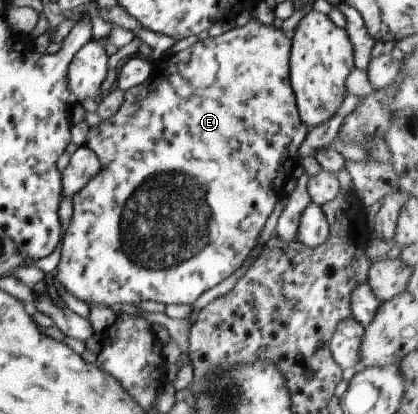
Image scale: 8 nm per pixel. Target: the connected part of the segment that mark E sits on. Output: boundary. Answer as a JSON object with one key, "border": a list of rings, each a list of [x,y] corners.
{"border":[[[252,18],[244,26],[234,26],[223,31],[220,36],[208,36],[182,51],[166,54],[169,58],[167,61],[170,61],[168,69],[162,70],[154,66],[150,76],[142,84],[125,90],[124,102],[118,108],[118,112],[112,118],[101,119],[96,126],[88,127],[84,144],[90,152],[96,154],[99,171],[71,198],[72,214],[64,230],[59,262],[48,279],[56,280],[62,290],[66,290],[68,294],[72,294],[74,298],[88,305],[94,303],[105,307],[112,304],[137,305],[142,300],[154,300],[164,305],[186,304],[188,306],[202,292],[220,284],[224,278],[228,278],[236,268],[239,268],[248,252],[254,247],[264,222],[282,197],[279,183],[297,173],[298,147],[302,144],[308,130],[300,122],[300,116],[296,110],[296,98],[288,80],[291,44],[290,35],[284,34],[280,28],[275,28],[272,24],[264,26]]]}

